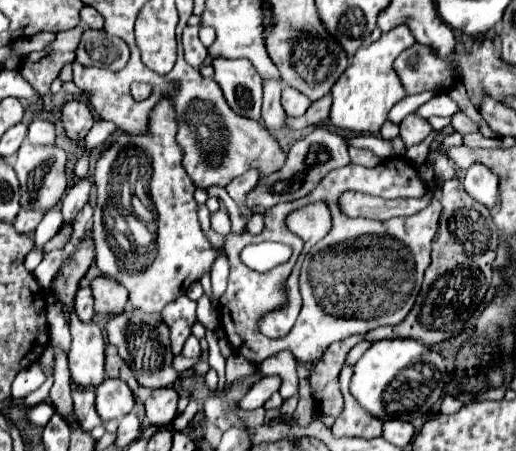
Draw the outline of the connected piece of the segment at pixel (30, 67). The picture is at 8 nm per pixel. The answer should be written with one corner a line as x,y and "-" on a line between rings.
83,24
75,26
73,30
59,32
57,40
49,48
45,48
43,52
29,54
23,60
19,70
41,96
49,92
49,86
59,76
63,64
75,60
75,50
81,42
83,32
85,32

